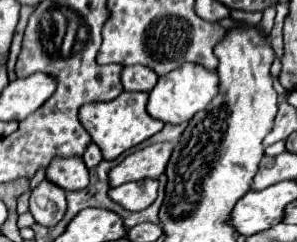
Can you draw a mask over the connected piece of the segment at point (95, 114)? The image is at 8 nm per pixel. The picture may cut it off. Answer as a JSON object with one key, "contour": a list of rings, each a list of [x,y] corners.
{"contour":[[[123,91],[117,99],[113,99],[109,103],[87,103],[79,109],[79,121],[91,135],[93,143],[101,149],[105,161],[117,159],[123,151],[143,143],[145,139],[149,139],[151,135],[155,135],[163,129],[163,125],[165,125],[163,121],[151,119],[151,115],[147,115],[147,111],[145,111],[147,97],[149,97],[147,93]]]}

